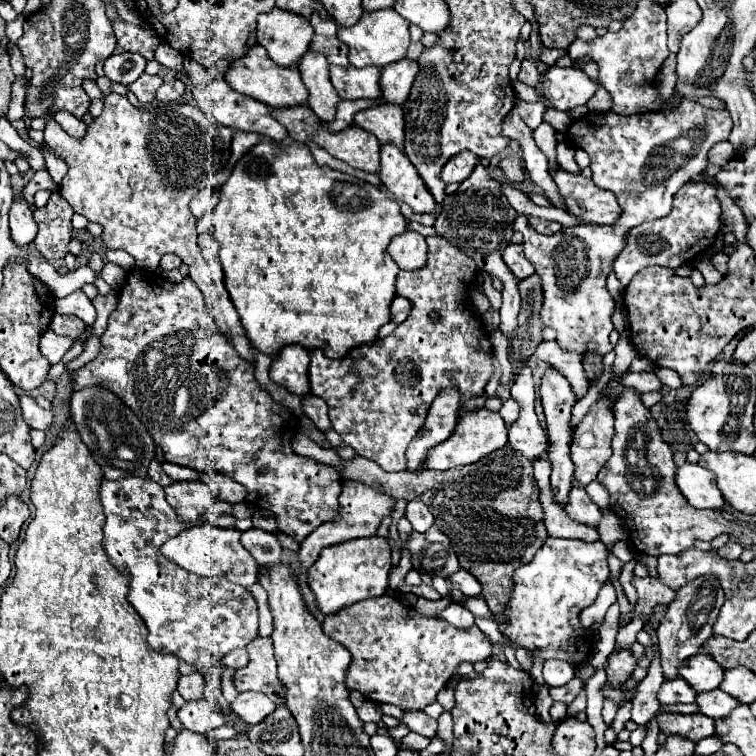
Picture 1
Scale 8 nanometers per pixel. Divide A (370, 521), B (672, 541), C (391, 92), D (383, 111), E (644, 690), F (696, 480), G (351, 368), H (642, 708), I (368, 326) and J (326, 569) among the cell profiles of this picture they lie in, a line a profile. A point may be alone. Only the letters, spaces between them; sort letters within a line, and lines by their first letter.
A
B
C
D
E H
F
G
I
J

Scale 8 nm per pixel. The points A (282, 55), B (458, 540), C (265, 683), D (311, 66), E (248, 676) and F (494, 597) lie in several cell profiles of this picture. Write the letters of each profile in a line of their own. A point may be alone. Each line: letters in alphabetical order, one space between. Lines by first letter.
A
B F
C E
D

